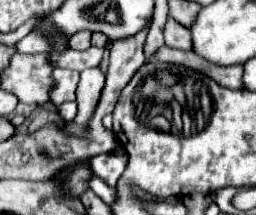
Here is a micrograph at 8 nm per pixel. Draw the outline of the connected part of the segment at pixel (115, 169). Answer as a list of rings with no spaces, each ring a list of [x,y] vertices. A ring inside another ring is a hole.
[[[117,149],[107,155],[95,155],[93,159],[89,159],[93,175],[101,177],[109,187],[117,185],[117,179],[125,171],[125,165],[127,165],[127,155],[123,149]]]

